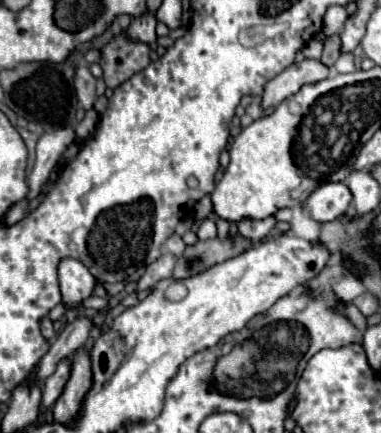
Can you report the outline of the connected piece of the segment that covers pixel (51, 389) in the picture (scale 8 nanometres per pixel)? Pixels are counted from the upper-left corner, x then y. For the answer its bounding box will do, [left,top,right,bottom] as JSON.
[41,359,71,407]

